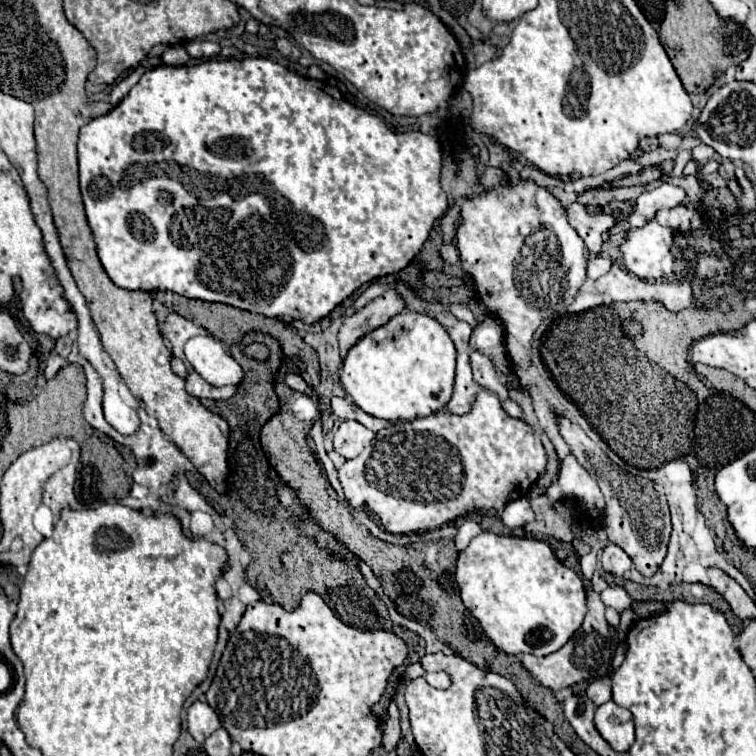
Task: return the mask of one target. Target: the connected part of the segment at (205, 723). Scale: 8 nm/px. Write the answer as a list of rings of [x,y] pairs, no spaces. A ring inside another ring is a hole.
[[[196,700],[196,702],[188,708],[188,732],[194,736],[196,742],[204,744],[204,740],[206,740],[214,730],[218,730],[220,726],[222,726],[222,724],[220,724],[218,714],[216,714],[206,702]]]

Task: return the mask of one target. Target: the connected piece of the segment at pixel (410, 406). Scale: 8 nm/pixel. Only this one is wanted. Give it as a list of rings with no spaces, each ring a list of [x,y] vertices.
[[[404,310],[352,346],[342,362],[340,380],[358,408],[370,416],[396,422],[442,410],[452,398],[454,368],[456,348],[446,328],[426,314]]]

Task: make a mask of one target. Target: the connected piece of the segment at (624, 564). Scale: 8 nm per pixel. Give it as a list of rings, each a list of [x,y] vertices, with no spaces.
[[[610,542],[602,552],[602,568],[606,572],[610,572],[612,576],[622,578],[632,568],[632,560],[622,548],[618,548],[616,544]]]

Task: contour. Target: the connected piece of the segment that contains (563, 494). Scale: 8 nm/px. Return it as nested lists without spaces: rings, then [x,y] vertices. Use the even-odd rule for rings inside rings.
[[[568,454],[562,460],[558,480],[546,488],[546,496],[578,500],[578,504],[586,512],[586,516],[596,518],[596,520],[592,520],[594,526],[600,524],[602,512],[606,508],[604,496],[602,496],[596,480],[578,464],[574,454]]]

